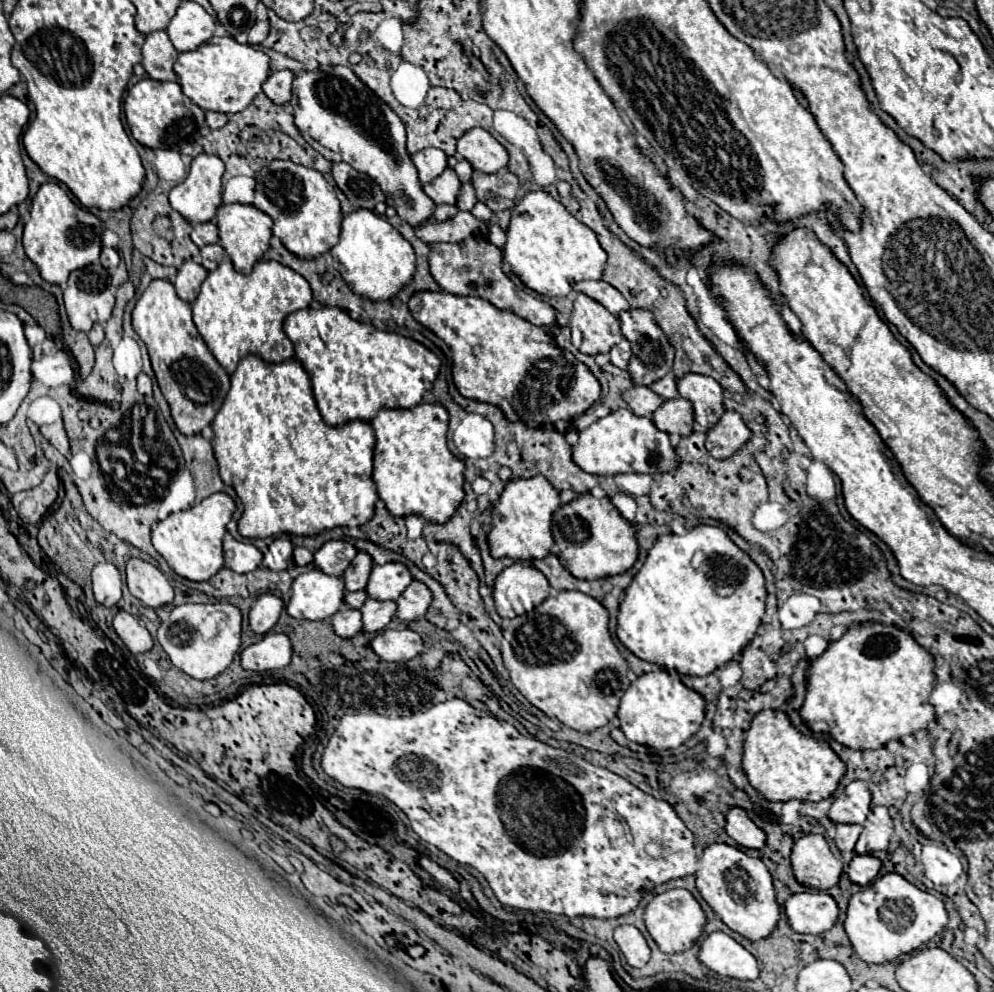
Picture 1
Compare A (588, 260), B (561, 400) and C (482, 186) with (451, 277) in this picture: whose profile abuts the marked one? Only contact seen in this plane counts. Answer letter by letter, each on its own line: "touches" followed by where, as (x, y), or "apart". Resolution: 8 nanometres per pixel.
A: touches (502, 257)
B: touches (493, 305)
C: apart

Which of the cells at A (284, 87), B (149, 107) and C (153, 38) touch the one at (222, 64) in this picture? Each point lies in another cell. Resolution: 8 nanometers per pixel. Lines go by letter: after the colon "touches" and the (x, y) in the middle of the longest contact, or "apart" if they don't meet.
A: touches (263, 82)
B: touches (188, 97)
C: touches (173, 68)

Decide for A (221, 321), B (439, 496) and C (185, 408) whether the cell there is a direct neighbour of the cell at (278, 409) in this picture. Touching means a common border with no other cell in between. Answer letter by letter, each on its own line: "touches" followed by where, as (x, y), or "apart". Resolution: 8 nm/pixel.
A: touches (261, 359)
B: touches (372, 460)
C: touches (223, 400)

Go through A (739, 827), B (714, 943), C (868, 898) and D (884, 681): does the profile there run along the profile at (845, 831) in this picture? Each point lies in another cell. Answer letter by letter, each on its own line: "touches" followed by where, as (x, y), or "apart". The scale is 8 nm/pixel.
A: apart
B: apart
C: apart
D: apart

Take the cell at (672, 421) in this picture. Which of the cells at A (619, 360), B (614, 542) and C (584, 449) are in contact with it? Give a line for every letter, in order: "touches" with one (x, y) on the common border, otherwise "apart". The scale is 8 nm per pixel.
A: apart
B: apart
C: touches (657, 427)

